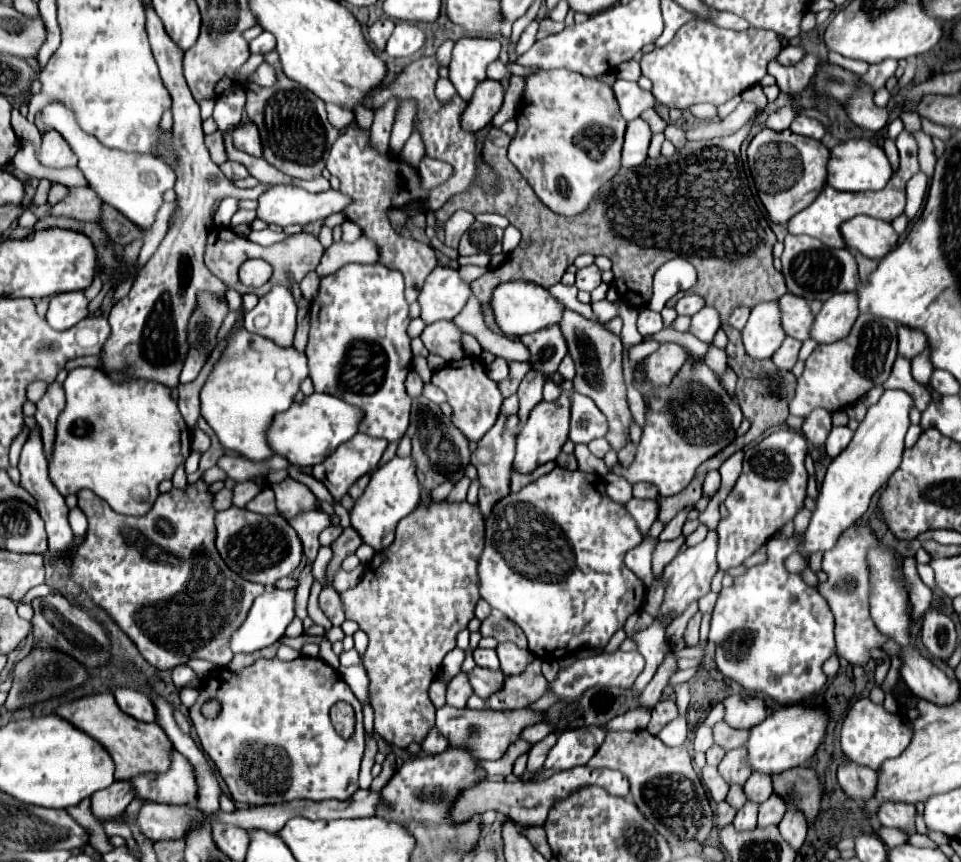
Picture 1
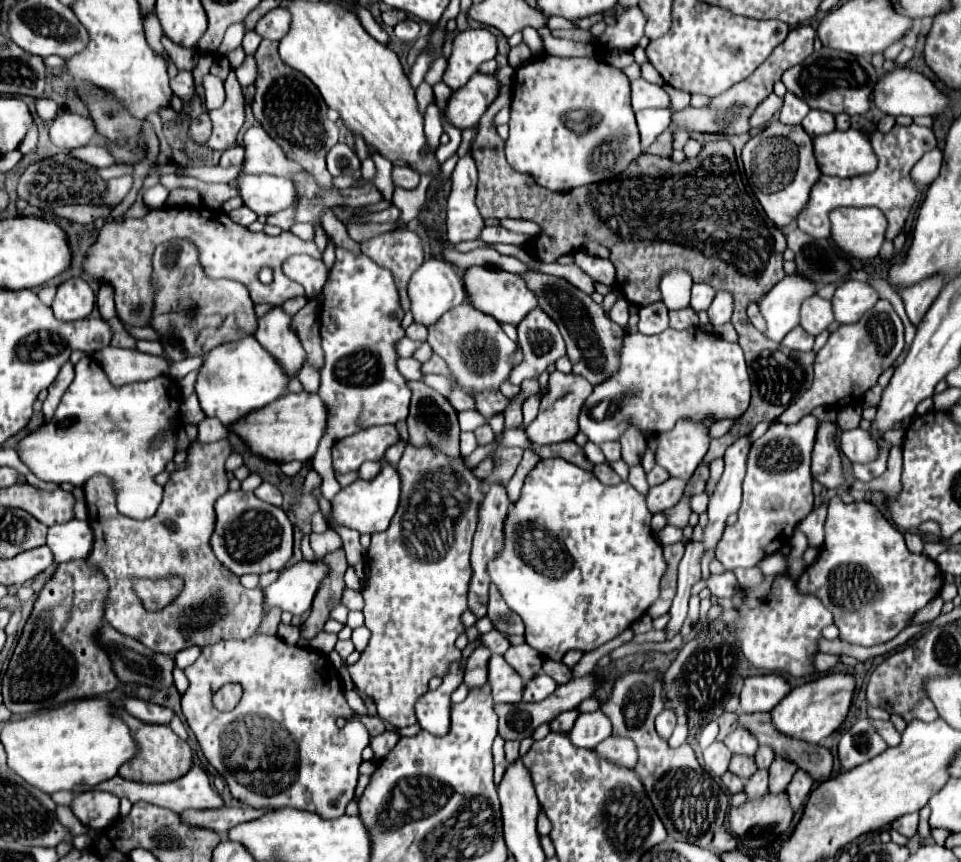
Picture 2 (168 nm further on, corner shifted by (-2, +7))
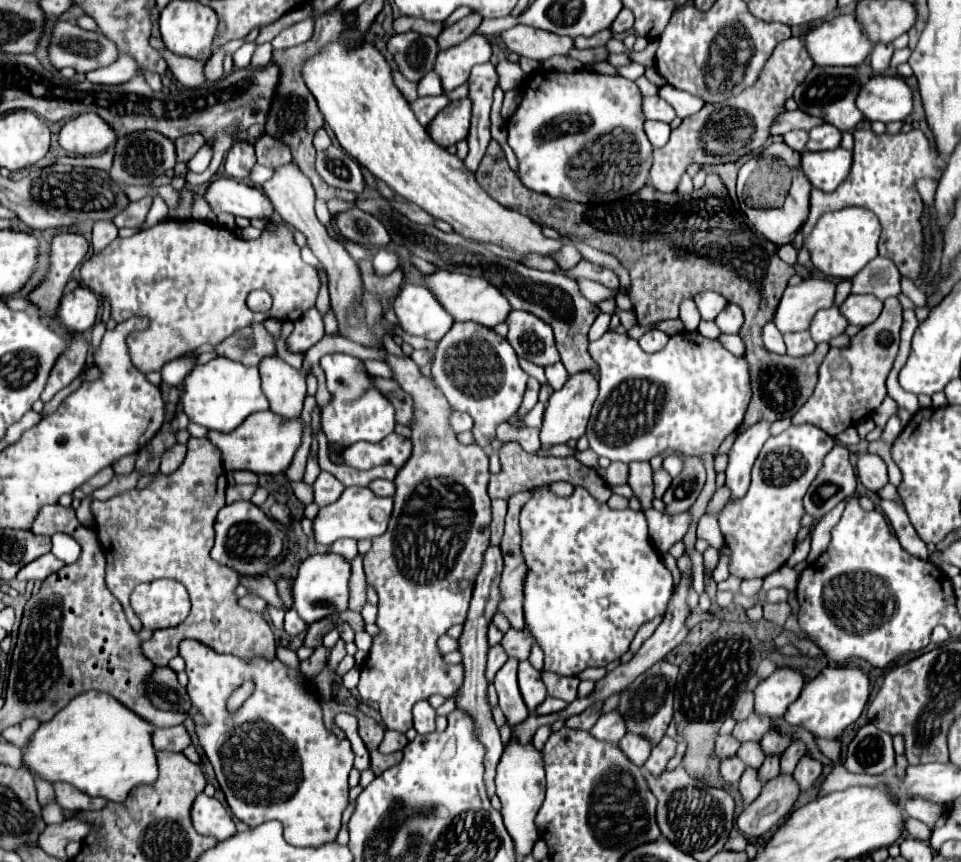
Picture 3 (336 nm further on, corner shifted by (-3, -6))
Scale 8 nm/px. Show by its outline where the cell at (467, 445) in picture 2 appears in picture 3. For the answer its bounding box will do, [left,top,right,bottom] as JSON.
[450,411,474,433]

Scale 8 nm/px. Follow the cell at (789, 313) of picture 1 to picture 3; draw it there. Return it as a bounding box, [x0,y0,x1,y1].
[810,305,848,343]

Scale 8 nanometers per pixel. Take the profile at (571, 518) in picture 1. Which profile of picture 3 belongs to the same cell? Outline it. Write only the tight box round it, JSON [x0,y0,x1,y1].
[520,485,674,677]

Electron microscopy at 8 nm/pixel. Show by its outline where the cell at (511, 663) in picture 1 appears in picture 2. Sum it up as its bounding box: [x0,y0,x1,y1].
[505,644,543,682]

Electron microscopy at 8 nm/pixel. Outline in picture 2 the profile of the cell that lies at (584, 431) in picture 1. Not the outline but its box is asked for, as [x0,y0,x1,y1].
[579,326,751,444]

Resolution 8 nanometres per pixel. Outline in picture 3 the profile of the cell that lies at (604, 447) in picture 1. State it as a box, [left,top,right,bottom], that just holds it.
[606,463,628,485]

